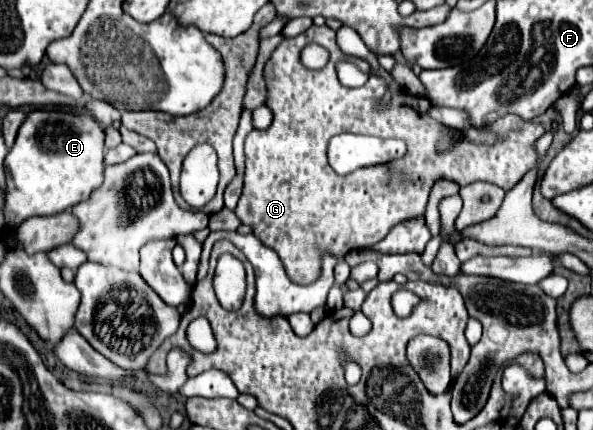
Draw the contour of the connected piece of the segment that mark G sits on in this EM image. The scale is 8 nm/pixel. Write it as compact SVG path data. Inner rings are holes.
M310 27L304 35L284 39L266 63L268 95L264 105L272 109L274 121L268 129L250 131L246 137L246 179L236 215L252 227L256 237L278 253L288 277L300 285L318 279L321 255L325 251L344 259L350 251L382 241L396 223L424 215L432 185L440 177L452 179L460 187L486 181L502 189L512 189L538 163L534 141L544 135L542 125L506 115L492 125L494 131L504 133L498 145L474 145L456 133L450 149L438 153L436 141L442 137L442 125L428 117L426 109L430 103L424 97L400 91L380 109L386 93L384 79L370 75L358 89L344 87L336 75L336 63L340 59L344 55L330 27ZM310 41L330 51L326 69L310 71L300 63L300 51ZM416 105L420 113L414 109ZM340 133L398 137L408 143L408 153L392 165L360 168L342 177L326 161L326 143Z

